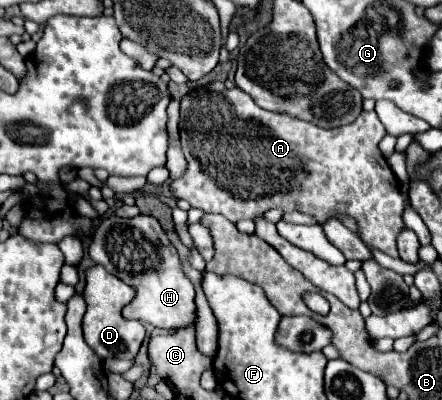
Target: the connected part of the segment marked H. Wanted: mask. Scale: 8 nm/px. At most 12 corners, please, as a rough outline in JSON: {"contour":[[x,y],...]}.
{"contour":[[154,216],[94,226],[88,254],[136,290],[122,312],[194,324],[194,286]]}

